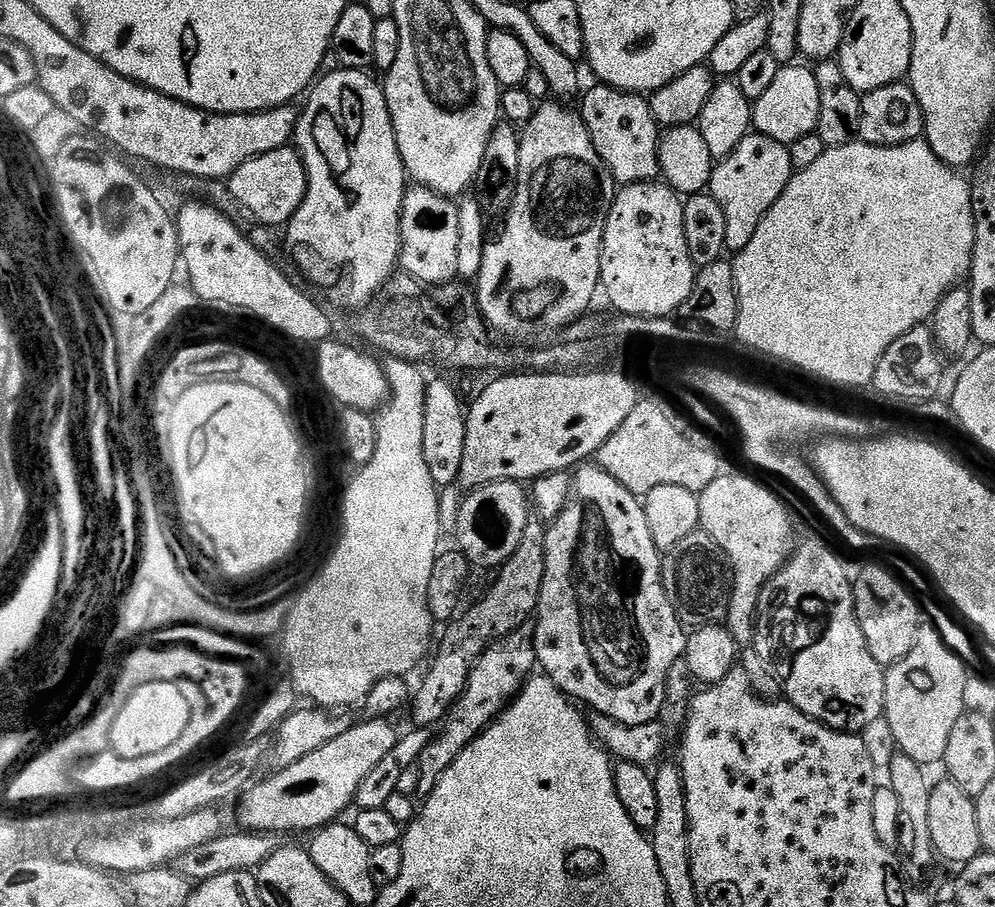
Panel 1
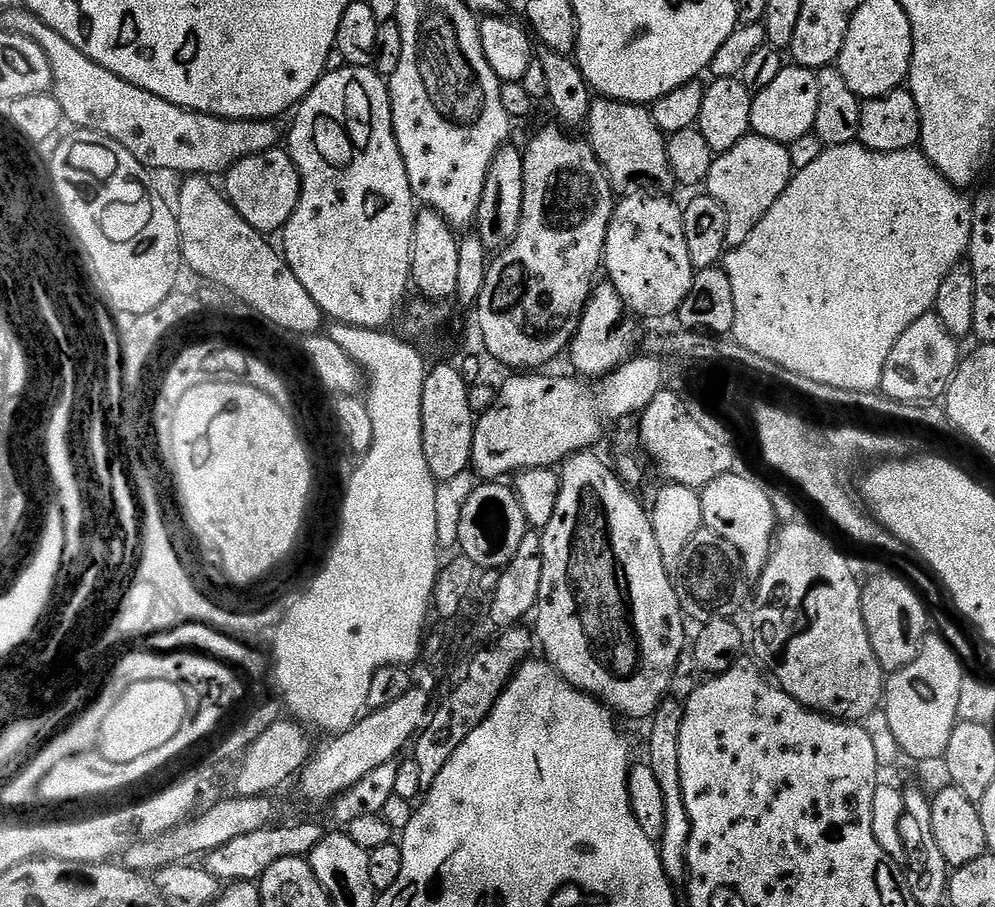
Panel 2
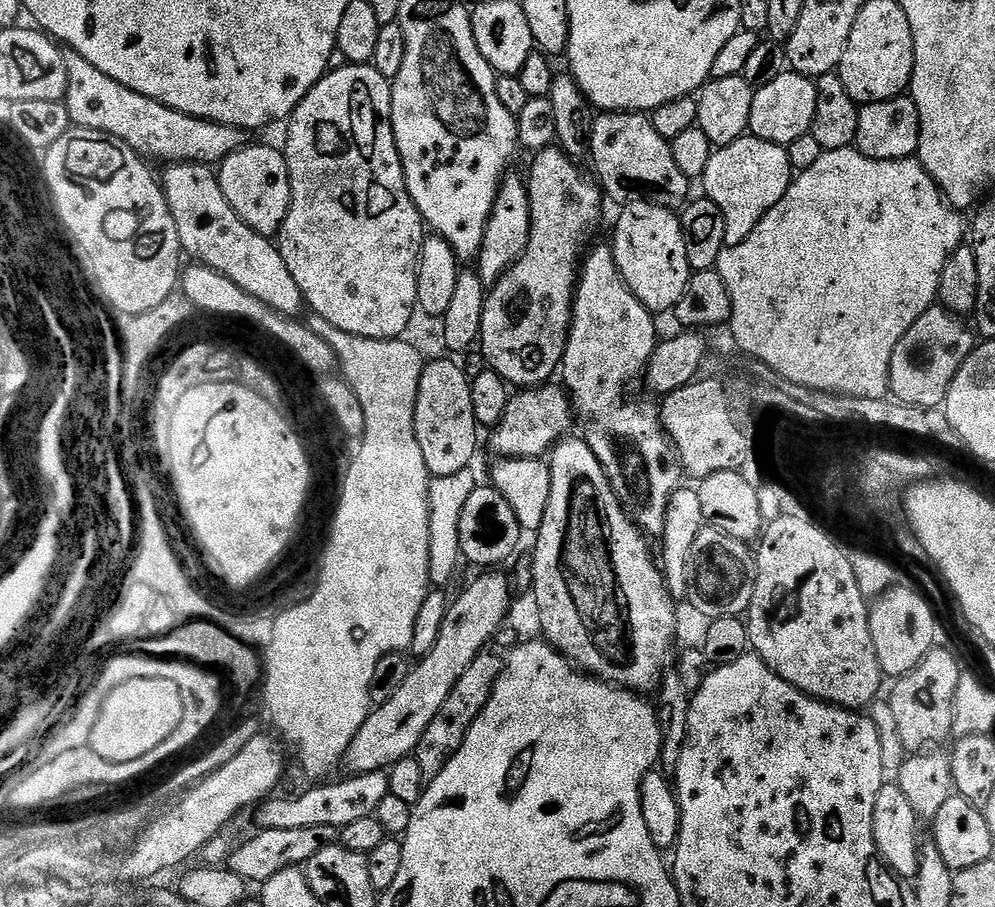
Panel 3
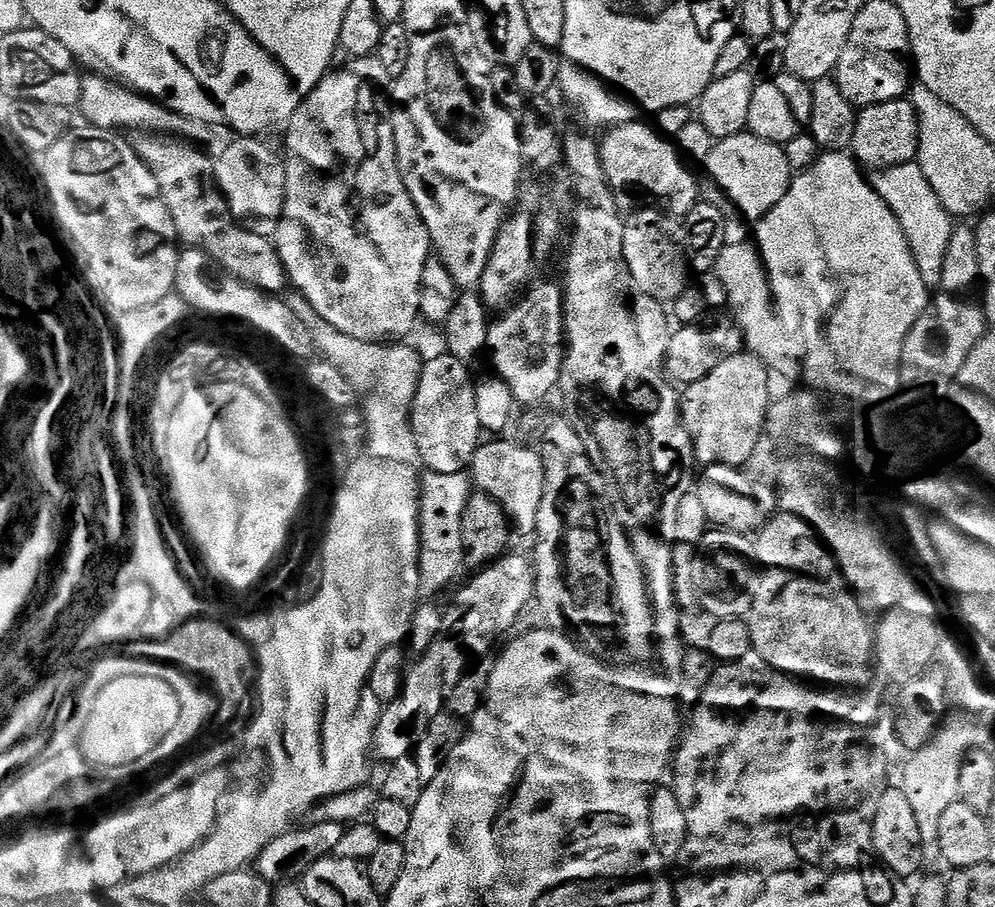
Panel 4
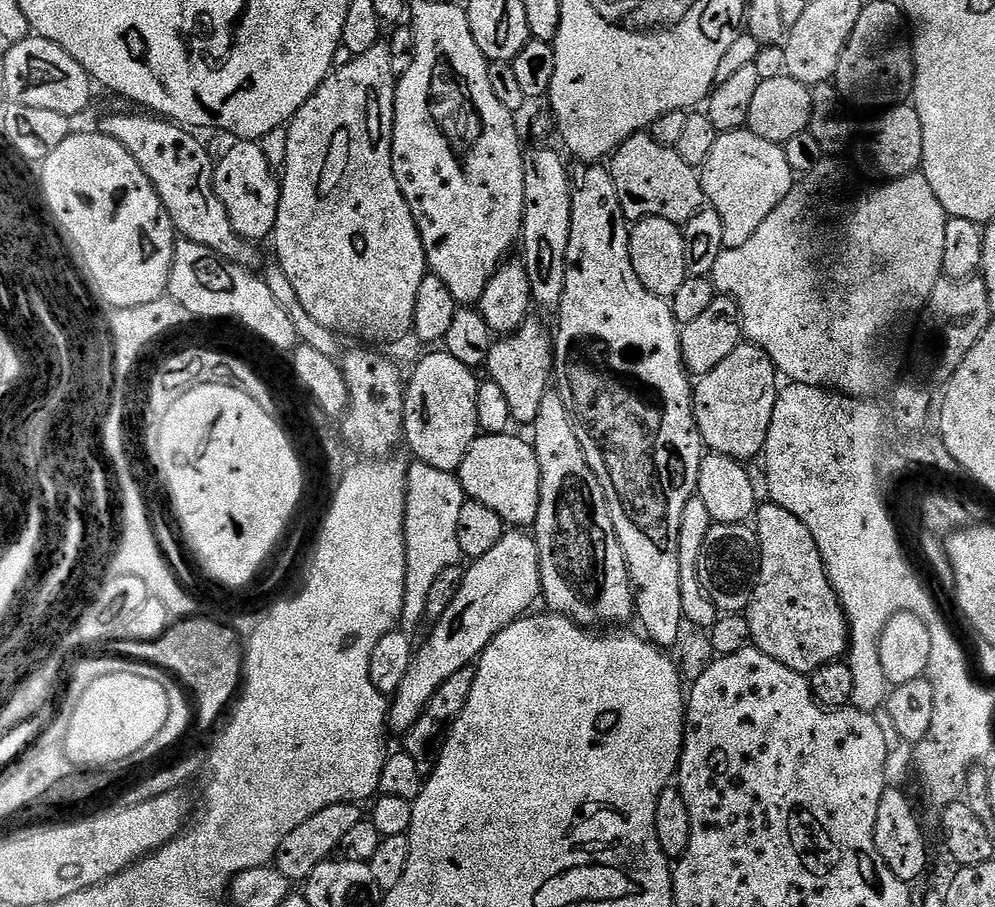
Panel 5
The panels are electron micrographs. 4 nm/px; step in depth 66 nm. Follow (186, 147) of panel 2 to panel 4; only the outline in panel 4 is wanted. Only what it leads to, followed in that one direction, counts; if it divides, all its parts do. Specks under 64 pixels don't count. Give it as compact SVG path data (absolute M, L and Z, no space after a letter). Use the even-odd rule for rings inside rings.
M88 74L83 77L78 112L84 115L83 123L94 128L107 128L109 130L129 128L132 134L155 134L157 136L174 136L177 138L192 138L192 135L198 131L197 125L193 121L187 120L185 116L179 116L179 114L171 112L170 109L165 108L156 100L150 100L147 96L142 96L140 93L132 91L131 88L126 88L123 84L99 74Z

